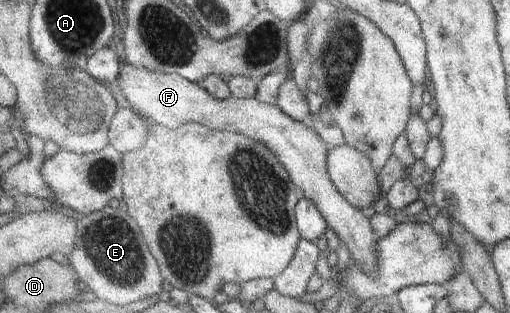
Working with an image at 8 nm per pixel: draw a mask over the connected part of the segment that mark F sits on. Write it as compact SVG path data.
M129 63L122 67L117 85L133 110L145 118L153 118L157 124L175 130L194 122L214 131L241 132L265 144L275 156L279 156L279 160L283 162L283 166L304 196L312 200L322 212L339 242L347 248L350 262L356 263L372 279L380 274L378 244L381 238L374 231L370 218L358 207L353 206L331 180L328 170L329 149L311 124L299 122L291 118L291 115L286 115L279 105L261 102L257 97L238 99L232 96L221 100L215 98L198 82L190 81L183 75L166 75Z

